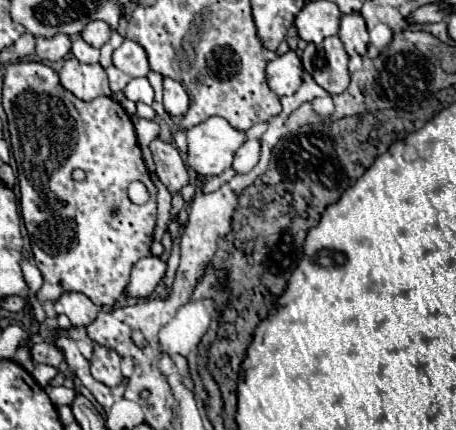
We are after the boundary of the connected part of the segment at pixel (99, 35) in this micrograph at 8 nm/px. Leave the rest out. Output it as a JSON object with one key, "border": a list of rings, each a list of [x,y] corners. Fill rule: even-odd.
{"border":[[[88,22],[86,28],[82,30],[82,38],[94,46],[94,48],[100,48],[104,42],[108,42],[112,30],[106,22]]]}

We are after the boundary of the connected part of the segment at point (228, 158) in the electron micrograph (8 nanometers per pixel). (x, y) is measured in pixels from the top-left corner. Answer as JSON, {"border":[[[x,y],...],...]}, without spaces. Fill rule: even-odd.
{"border":[[[218,116],[190,128],[186,138],[186,166],[206,178],[222,174],[228,166],[232,166],[234,152],[246,140],[242,132],[236,132],[224,118]]]}

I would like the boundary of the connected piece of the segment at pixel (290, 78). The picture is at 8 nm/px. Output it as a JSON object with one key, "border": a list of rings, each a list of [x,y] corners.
{"border":[[[294,25],[289,28],[286,40],[290,49],[268,64],[268,74],[266,74],[268,86],[278,96],[292,96],[302,84],[302,72],[304,72],[300,58],[296,54],[299,38]]]}

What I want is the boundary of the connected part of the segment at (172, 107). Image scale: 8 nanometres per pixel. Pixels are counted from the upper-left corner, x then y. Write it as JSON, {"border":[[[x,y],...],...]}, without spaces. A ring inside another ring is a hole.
{"border":[[[164,78],[164,110],[172,116],[182,116],[188,110],[188,94],[180,82]]]}

